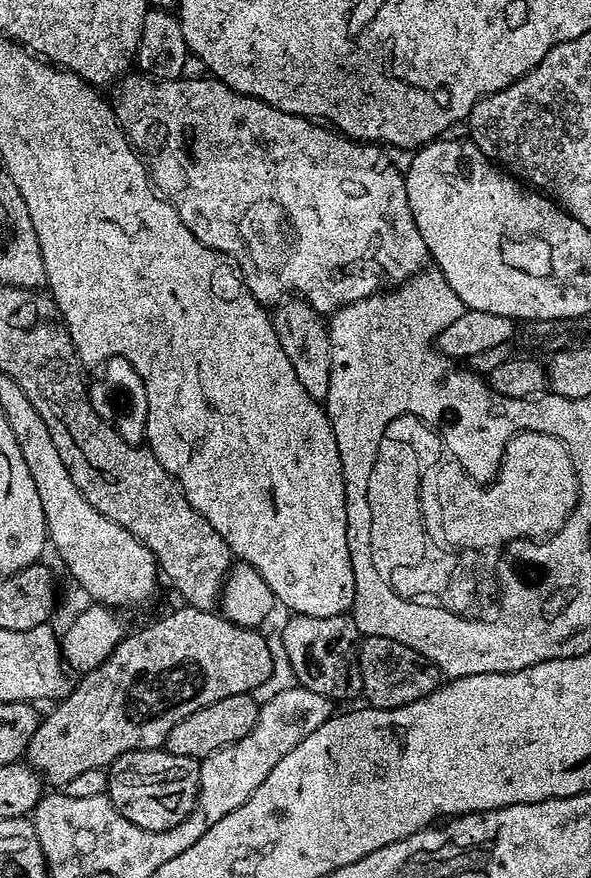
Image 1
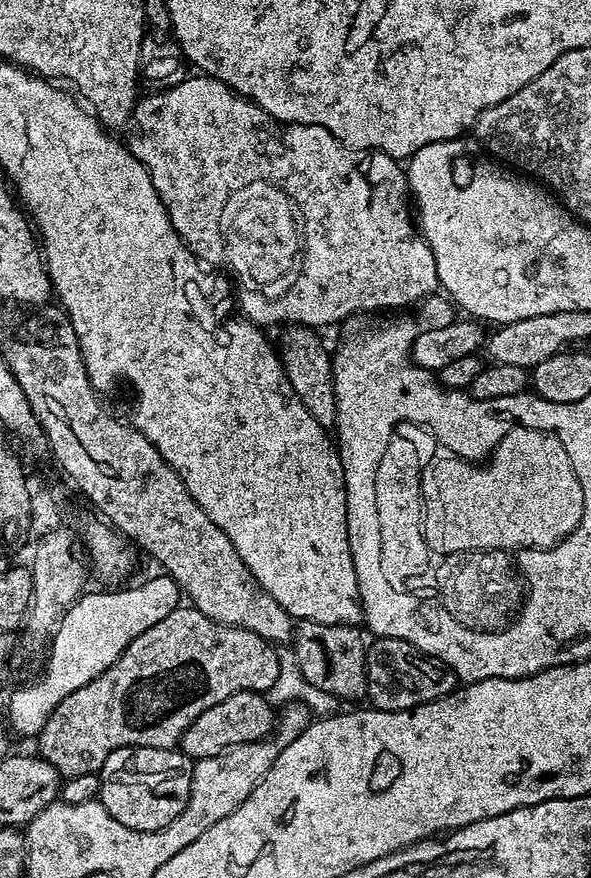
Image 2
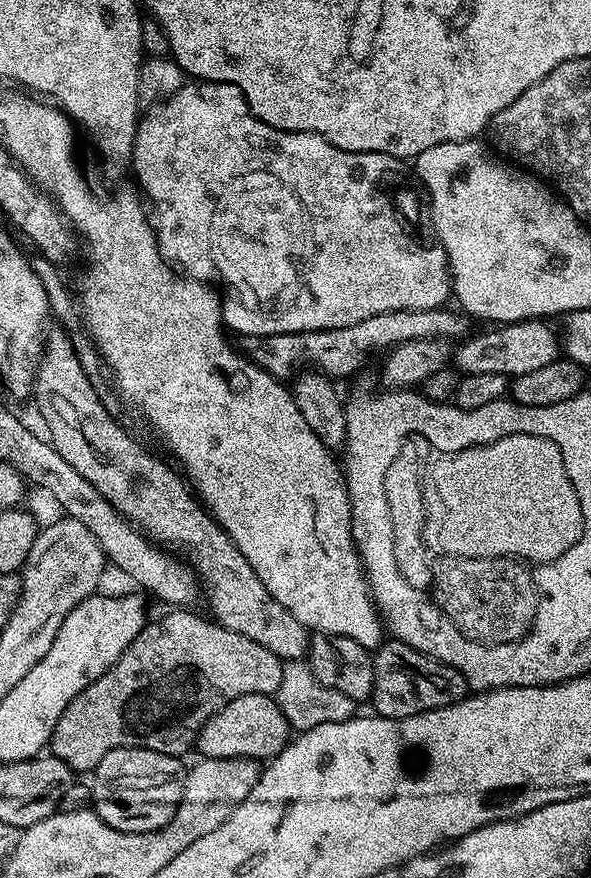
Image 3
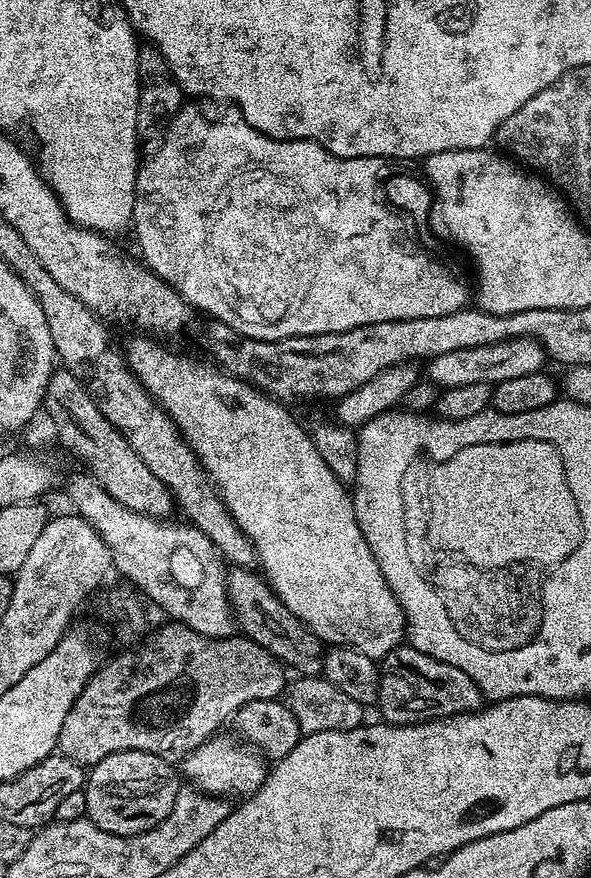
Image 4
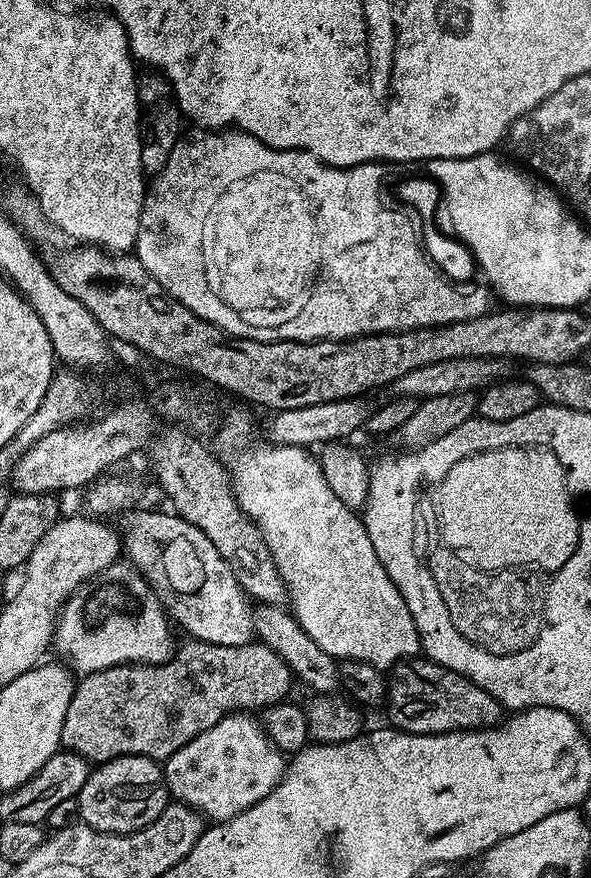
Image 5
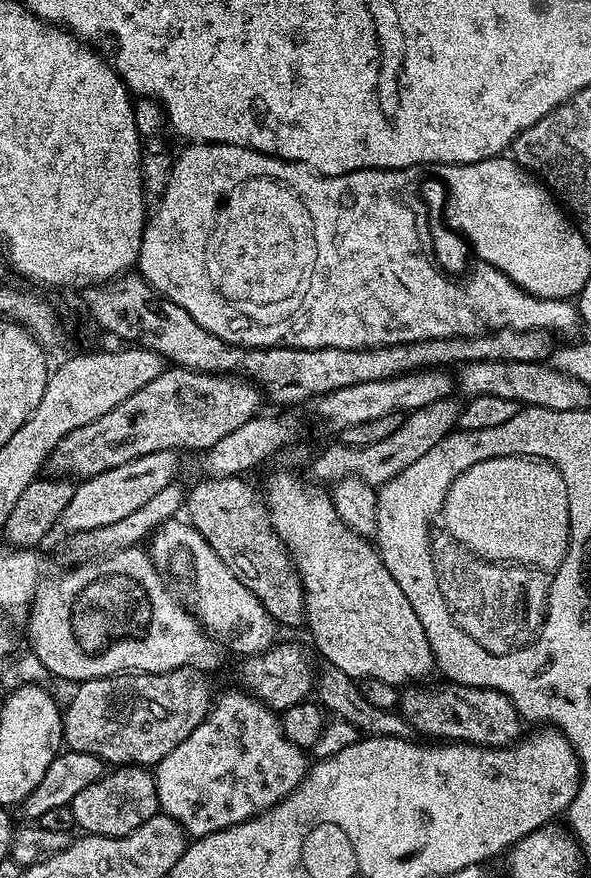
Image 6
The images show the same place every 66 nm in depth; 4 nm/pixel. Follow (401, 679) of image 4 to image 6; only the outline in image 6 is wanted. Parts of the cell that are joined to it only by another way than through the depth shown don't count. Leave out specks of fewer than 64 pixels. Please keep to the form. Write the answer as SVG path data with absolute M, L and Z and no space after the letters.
M444 682L441 688L436 688L433 692L423 692L420 686L408 686L400 692L400 702L398 705L398 711L401 716L403 716L404 721L412 727L413 733L419 734L421 732L421 737L424 738L435 738L440 742L459 742L462 744L480 744L484 748L505 748L507 744L513 743L521 735L522 729L520 729L520 724L522 725L522 717L520 711L514 706L514 702L510 702L510 698L506 698L506 694L502 694L498 690L490 690L489 688L471 688L470 686L462 686L461 684L454 684L451 682Z

